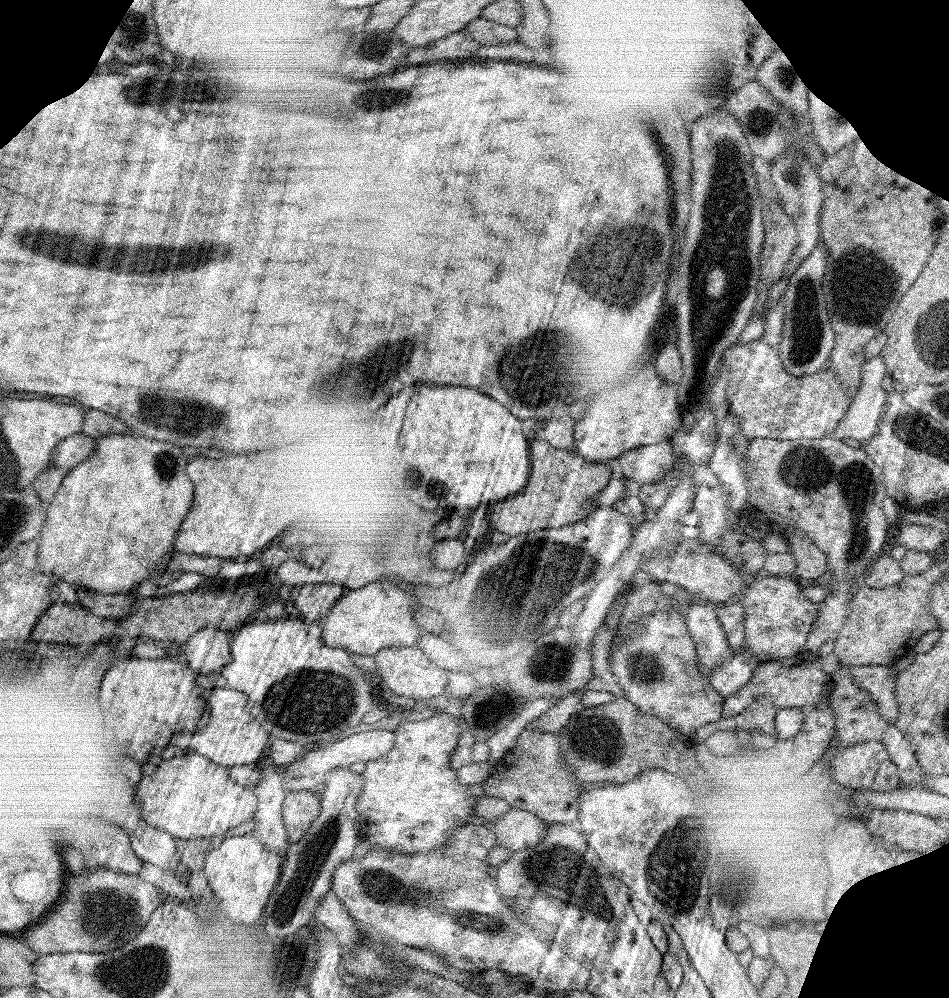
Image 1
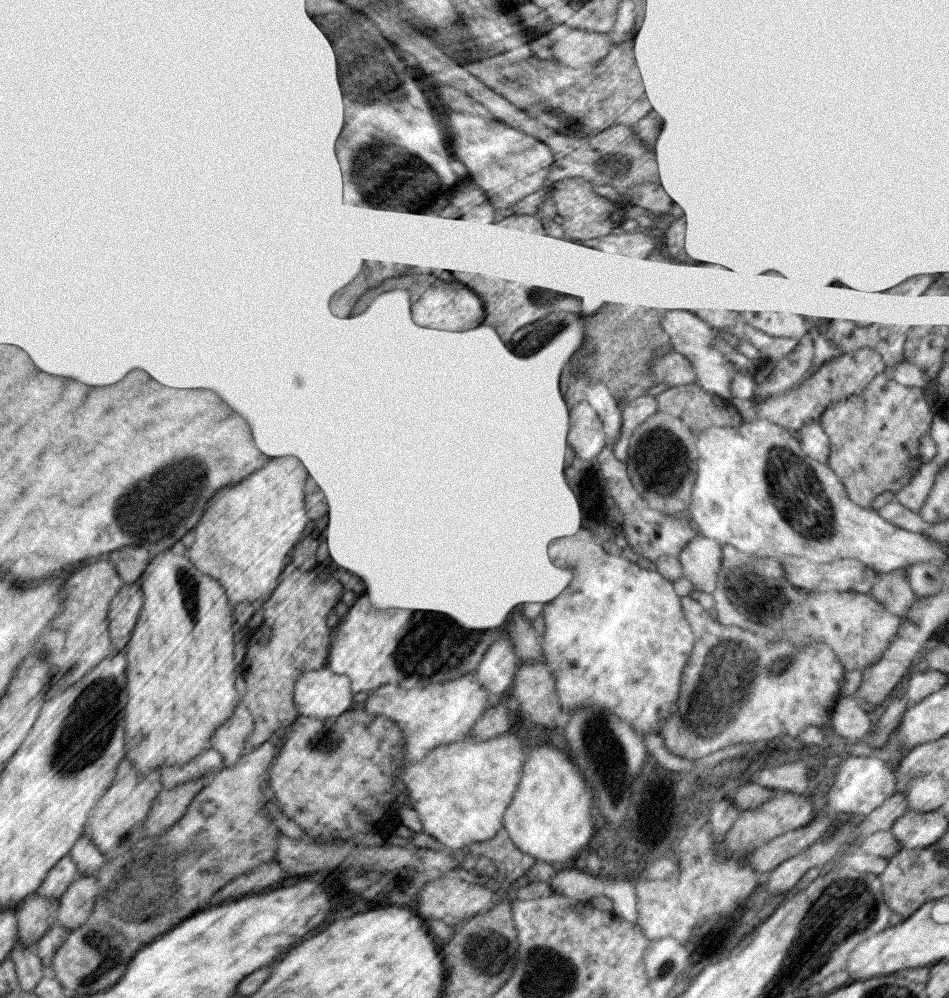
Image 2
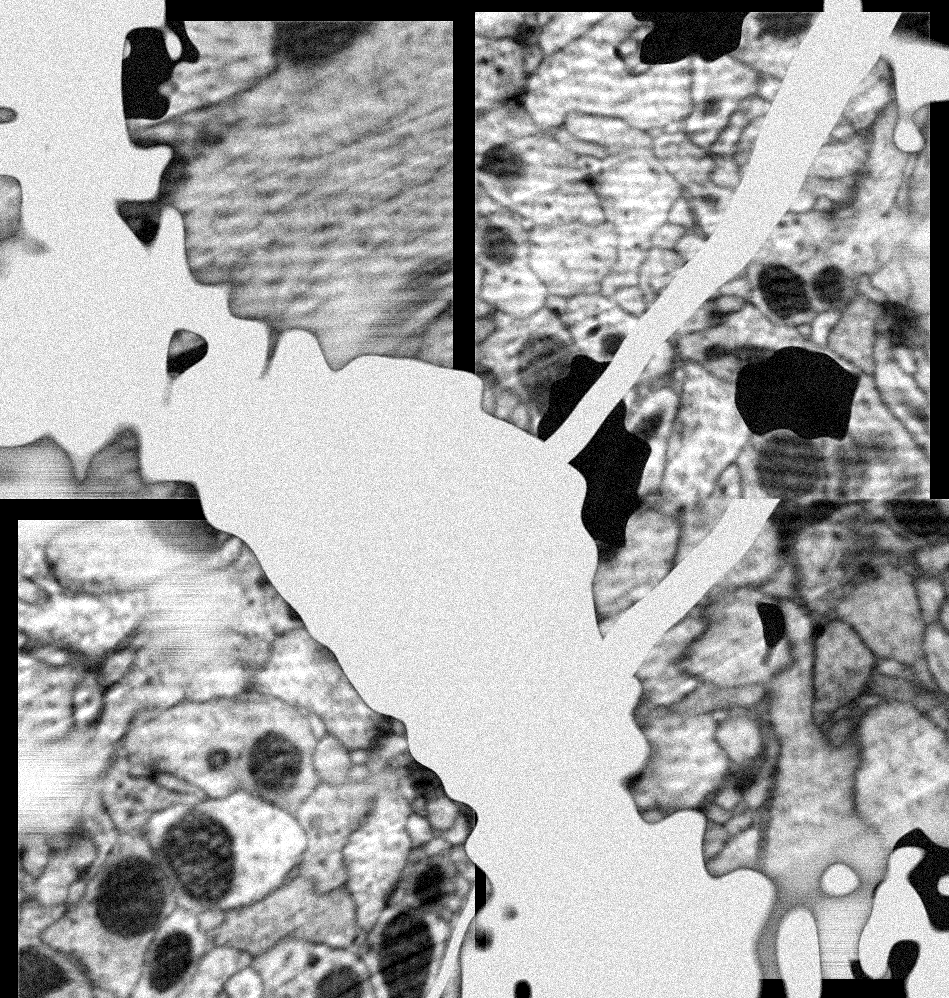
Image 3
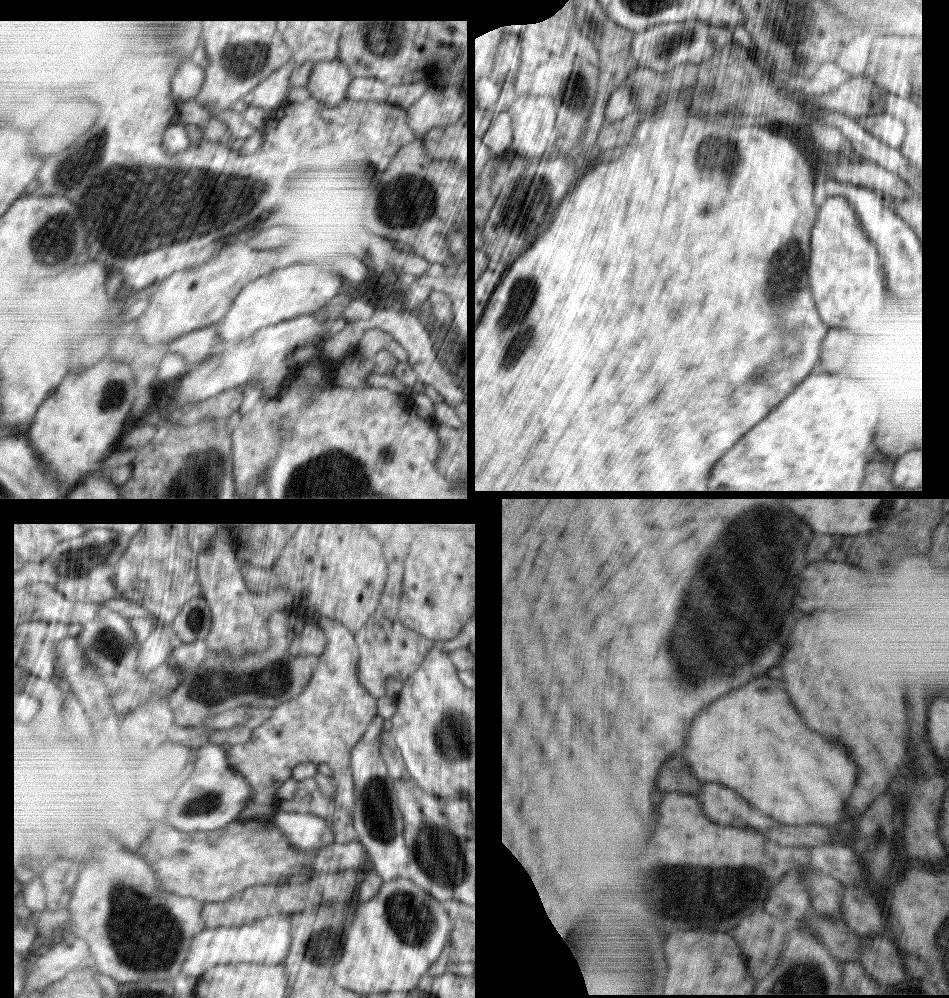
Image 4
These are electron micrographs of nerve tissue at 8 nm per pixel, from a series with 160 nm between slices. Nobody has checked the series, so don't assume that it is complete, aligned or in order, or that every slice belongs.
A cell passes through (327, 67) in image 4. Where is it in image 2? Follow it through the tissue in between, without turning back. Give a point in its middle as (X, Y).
(698, 564)

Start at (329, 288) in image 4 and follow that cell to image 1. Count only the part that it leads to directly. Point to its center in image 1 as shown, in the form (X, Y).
(244, 877)

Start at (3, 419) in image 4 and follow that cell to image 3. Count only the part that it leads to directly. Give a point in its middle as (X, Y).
(651, 669)

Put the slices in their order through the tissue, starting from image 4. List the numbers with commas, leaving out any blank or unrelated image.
4, 3, 1, 2

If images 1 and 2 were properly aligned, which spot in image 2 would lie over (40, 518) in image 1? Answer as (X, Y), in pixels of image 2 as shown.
(112, 700)

